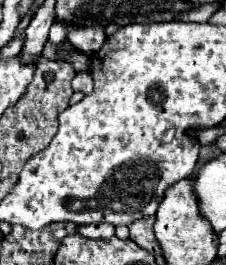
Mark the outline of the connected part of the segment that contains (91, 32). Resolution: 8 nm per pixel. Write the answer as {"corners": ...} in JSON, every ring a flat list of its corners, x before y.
{"corners":[[94,26,94,28,70,28,68,30,68,40,72,40,72,44,82,50,84,54,94,54,106,40,104,28]]}

